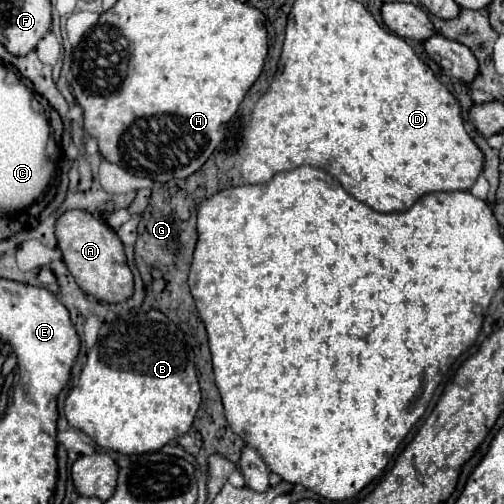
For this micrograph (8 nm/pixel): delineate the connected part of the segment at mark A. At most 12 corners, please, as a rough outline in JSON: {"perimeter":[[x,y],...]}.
{"perimeter":[[87,211],[55,223],[77,285],[103,303],[133,295],[117,233]]}

